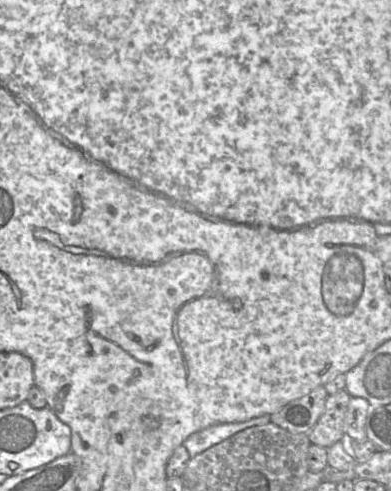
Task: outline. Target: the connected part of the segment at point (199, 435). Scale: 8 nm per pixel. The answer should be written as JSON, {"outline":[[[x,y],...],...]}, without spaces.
{"outline":[[[271,414],[258,416],[243,422],[218,423],[189,435],[182,443],[191,458],[208,448],[221,443],[236,433],[253,426],[265,425],[271,422]]]}

